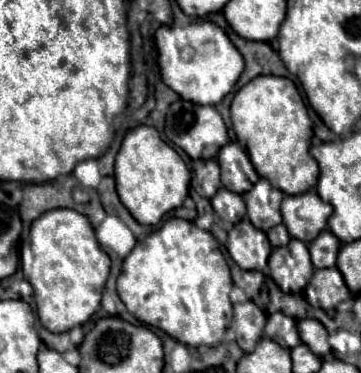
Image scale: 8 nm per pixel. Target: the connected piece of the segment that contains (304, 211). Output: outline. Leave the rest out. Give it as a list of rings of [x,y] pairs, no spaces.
[[[315,190],[297,196],[285,196],[281,202],[283,222],[293,238],[311,242],[327,226],[333,206],[323,202]]]

